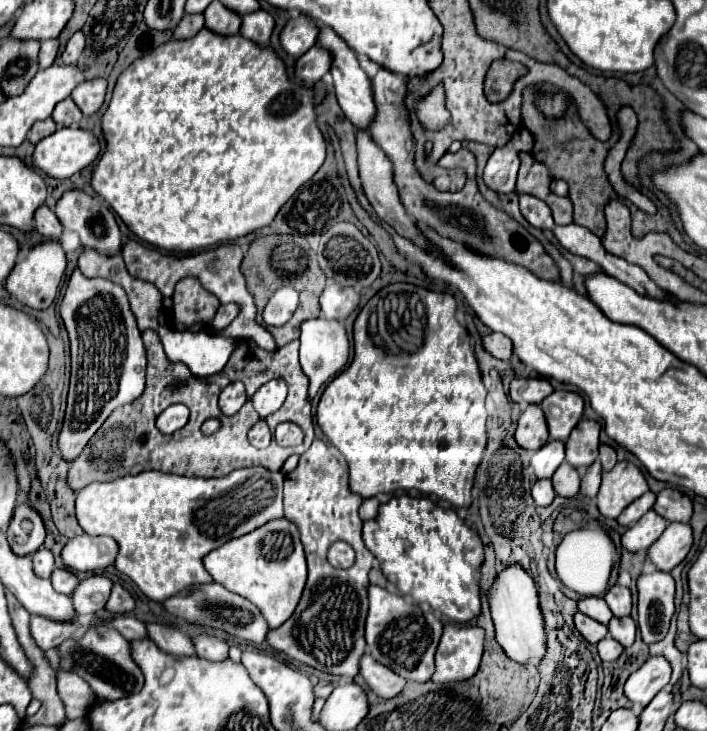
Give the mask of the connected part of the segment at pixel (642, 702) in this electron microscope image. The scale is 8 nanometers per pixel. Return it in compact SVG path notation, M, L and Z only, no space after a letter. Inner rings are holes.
M650 657L624 685L626 697L640 707L646 707L654 695L670 681L670 663L664 657Z

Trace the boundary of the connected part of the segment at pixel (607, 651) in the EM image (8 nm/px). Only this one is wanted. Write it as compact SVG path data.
M606 635L600 643L598 643L598 653L602 661L614 661L620 657L620 653L624 651L624 647L620 643L616 643L616 639L612 635Z

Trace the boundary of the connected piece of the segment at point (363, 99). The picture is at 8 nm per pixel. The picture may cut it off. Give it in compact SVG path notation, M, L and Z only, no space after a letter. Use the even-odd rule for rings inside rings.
M320 29L320 37L318 37L318 45L332 51L334 61L332 61L332 79L334 79L334 89L336 89L336 99L344 111L344 115L352 121L352 125L360 131L366 131L370 127L370 123L376 119L376 103L374 103L374 95L372 95L372 85L368 75L360 69L360 63L356 59L356 53L332 31L332 29Z

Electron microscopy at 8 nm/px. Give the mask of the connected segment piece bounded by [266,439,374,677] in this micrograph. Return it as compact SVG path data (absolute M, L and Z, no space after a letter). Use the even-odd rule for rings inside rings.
M316 439L312 447L302 453L298 467L286 475L284 481L284 517L294 521L294 525L300 531L300 541L304 545L306 561L308 561L308 581L302 591L302 599L294 611L294 615L282 623L278 629L270 629L266 635L266 641L276 651L284 651L292 659L306 663L318 671L330 673L330 675L346 675L356 677L360 673L360 659L366 653L366 641L364 641L364 621L368 615L368 573L374 563L374 555L366 549L362 541L362 519L358 517L358 507L362 503L362 497L352 493L348 489L348 467L338 457L334 457L326 443ZM334 541L346 541L356 551L356 563L350 569L334 569L326 561L326 553Z

